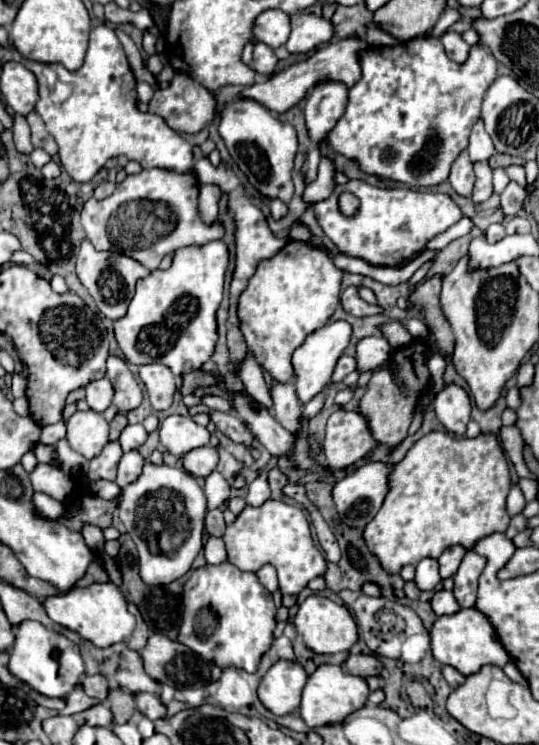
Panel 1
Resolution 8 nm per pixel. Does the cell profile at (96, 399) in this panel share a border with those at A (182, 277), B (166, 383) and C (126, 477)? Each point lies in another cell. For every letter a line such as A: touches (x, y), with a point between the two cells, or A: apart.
A: apart
B: apart
C: apart

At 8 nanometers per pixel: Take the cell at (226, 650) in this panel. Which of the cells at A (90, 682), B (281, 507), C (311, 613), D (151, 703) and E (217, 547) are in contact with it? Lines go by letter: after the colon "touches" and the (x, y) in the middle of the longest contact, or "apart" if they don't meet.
A: apart
B: touches (239, 568)
C: apart
D: apart
E: touches (217, 563)

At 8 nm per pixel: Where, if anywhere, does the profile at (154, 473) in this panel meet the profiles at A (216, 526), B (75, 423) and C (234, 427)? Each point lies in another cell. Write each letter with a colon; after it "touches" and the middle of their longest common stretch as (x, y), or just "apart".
A: touches (204, 519)
B: apart
C: apart

